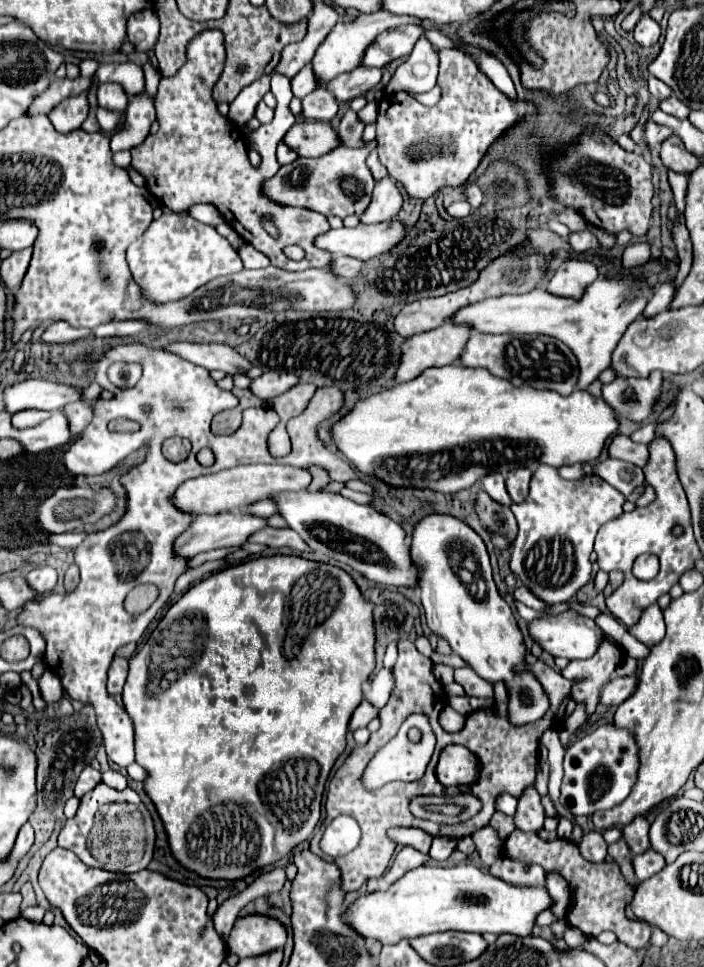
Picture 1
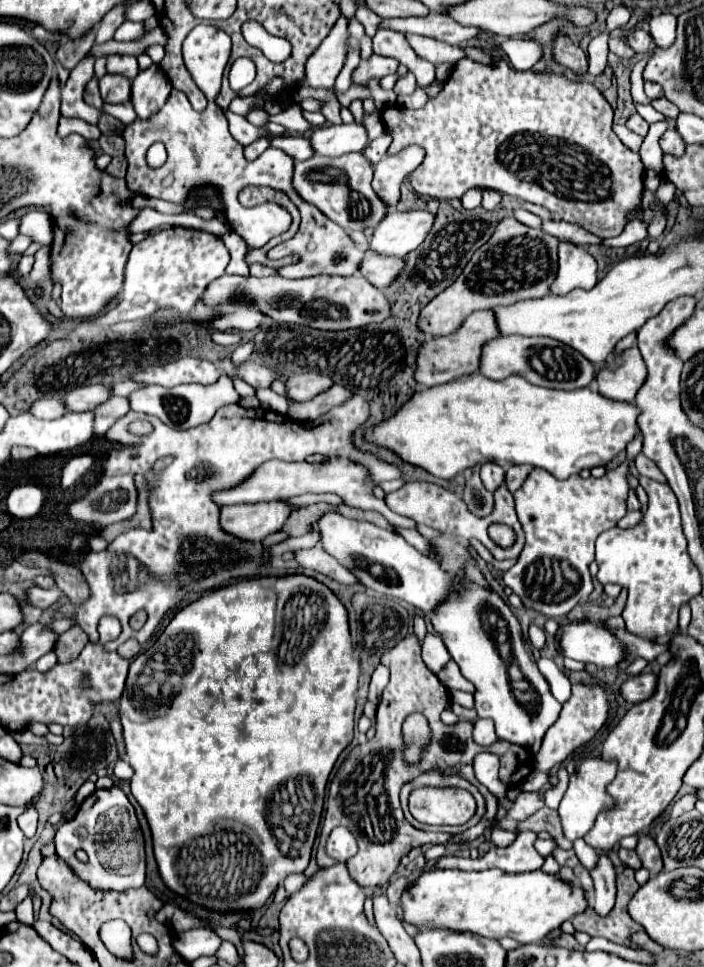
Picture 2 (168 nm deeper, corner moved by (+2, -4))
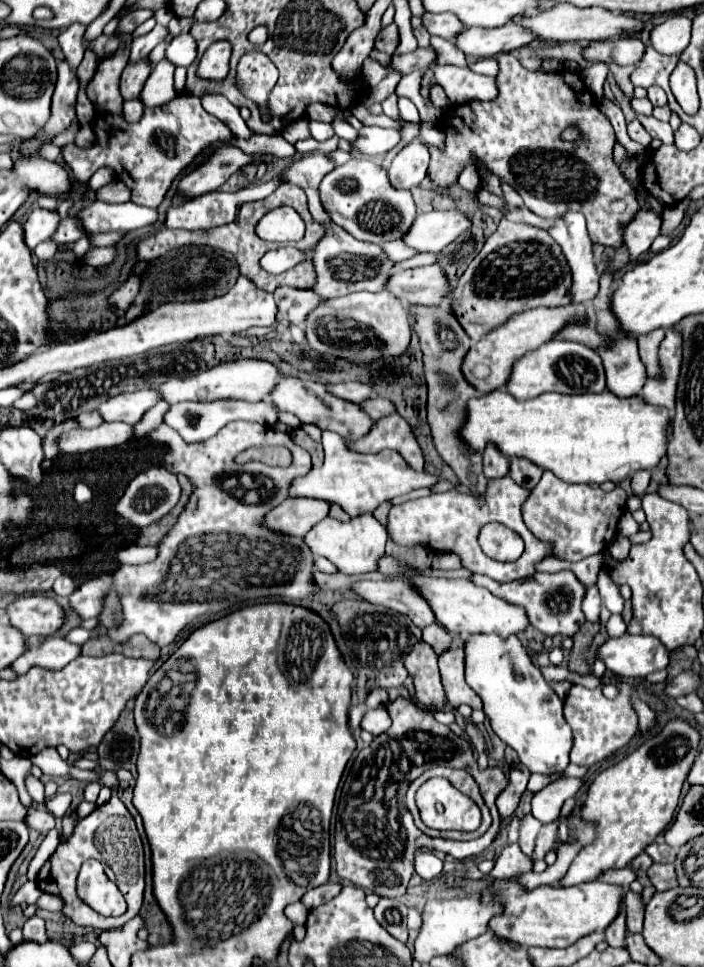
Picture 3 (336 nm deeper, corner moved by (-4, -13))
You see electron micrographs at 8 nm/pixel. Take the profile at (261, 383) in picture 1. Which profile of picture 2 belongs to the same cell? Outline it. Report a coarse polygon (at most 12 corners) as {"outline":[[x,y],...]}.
{"outline":[[319,372],[289,376],[289,398],[305,402],[333,386]]}

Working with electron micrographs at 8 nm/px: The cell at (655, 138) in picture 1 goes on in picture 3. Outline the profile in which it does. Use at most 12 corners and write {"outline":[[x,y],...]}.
{"outline":[[637,119],[627,125],[629,137],[649,147],[653,137]]}

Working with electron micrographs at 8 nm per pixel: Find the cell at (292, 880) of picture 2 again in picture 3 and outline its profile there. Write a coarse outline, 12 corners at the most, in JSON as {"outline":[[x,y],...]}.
{"outline":[[325,883],[307,891],[301,903],[307,909],[333,899],[339,883]]}

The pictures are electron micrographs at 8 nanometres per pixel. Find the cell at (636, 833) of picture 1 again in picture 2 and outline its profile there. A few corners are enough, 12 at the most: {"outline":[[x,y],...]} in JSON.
{"outline":[[645,832],[637,854],[651,876],[663,870],[659,846]]}

